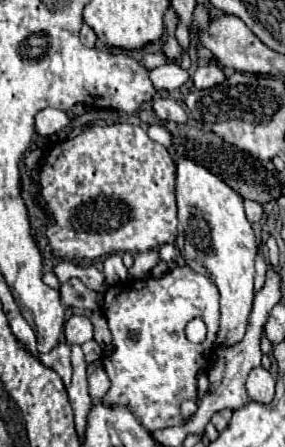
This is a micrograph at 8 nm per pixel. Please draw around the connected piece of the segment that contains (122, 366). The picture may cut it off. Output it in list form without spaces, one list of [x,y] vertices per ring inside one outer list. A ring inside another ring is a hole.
[[[176,267],[162,277],[150,277],[150,279],[134,279],[128,285],[114,285],[104,293],[104,315],[108,321],[108,327],[112,331],[112,345],[116,345],[116,351],[112,351],[112,373],[110,373],[110,389],[106,397],[102,399],[106,405],[122,405],[128,407],[138,421],[148,431],[158,431],[166,427],[178,427],[184,423],[184,417],[180,413],[180,403],[184,399],[198,401],[198,375],[208,371],[208,355],[216,349],[216,337],[218,337],[218,289],[206,275],[200,275],[196,271],[190,271],[190,267]],[[194,317],[204,319],[208,327],[206,341],[202,345],[194,345],[186,339],[184,329],[188,321]]]

